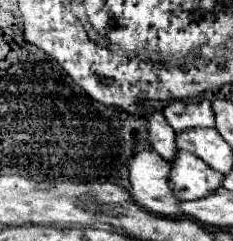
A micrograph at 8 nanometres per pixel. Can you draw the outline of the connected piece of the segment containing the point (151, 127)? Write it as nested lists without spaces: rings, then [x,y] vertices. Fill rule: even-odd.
[[[153,111],[147,119],[147,141],[151,143],[153,151],[157,151],[167,161],[171,161],[177,153],[175,131],[169,127],[161,111]]]

